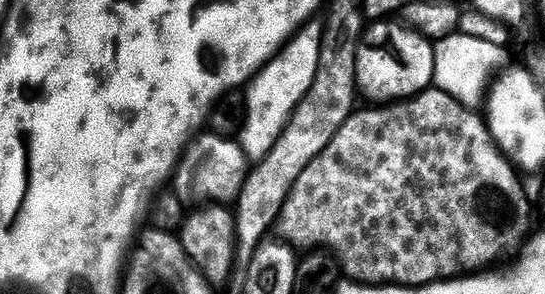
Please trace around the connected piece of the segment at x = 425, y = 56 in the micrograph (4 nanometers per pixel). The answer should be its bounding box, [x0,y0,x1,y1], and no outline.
[357,19,434,103]

